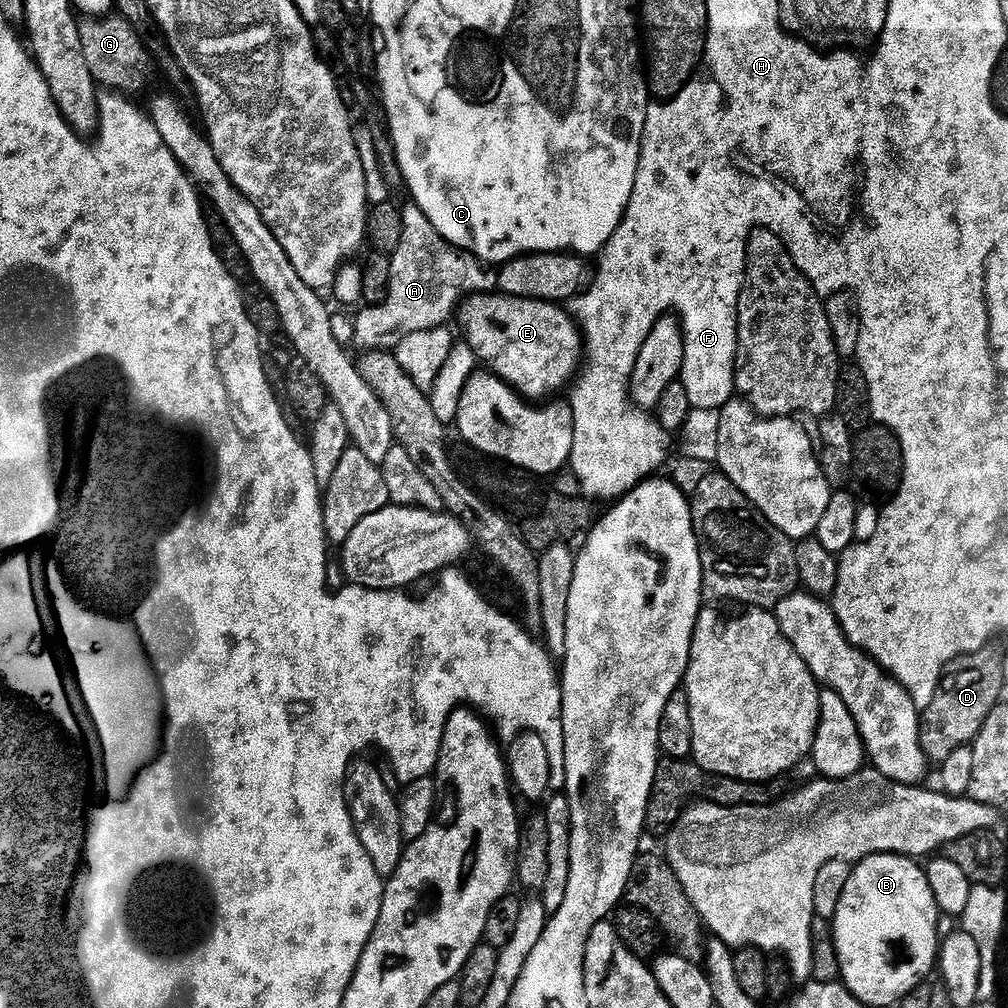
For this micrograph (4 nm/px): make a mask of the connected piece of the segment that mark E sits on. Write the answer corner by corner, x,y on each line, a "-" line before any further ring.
477,292
461,303
458,321
477,361
529,402
544,402
577,379
585,359
584,338
567,307
530,297

